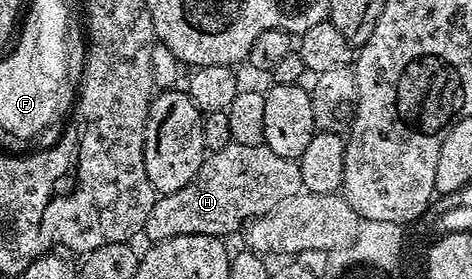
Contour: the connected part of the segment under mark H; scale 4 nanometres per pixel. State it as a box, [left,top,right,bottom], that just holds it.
[143,142,302,242]

